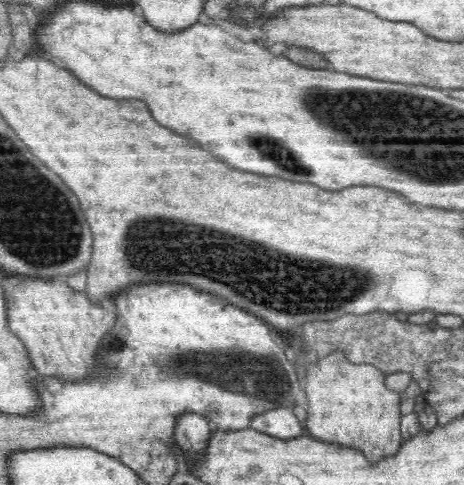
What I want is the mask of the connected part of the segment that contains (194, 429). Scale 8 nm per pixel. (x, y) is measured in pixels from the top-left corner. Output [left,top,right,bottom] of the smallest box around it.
[175,415,213,465]

